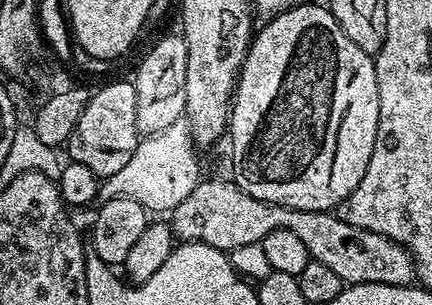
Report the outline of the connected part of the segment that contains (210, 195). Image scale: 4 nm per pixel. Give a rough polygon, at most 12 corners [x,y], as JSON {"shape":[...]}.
{"shape":[[199,181],[180,242],[231,252],[289,230],[345,284],[413,285],[402,244],[327,210]]}

